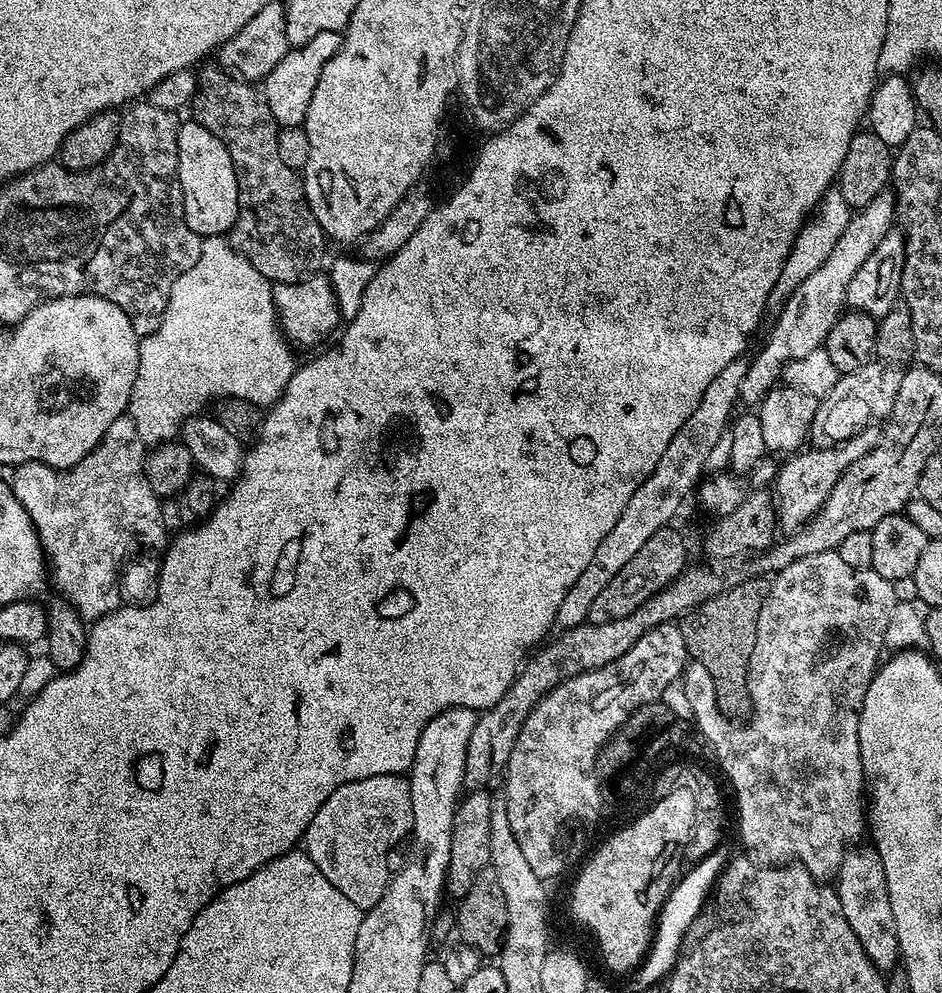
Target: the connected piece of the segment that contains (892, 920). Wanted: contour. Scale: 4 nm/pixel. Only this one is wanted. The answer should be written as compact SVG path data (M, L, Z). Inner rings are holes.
M856 846L845 852L834 887L836 893L840 895L842 914L846 914L846 922L850 922L850 930L858 934L858 942L862 942L862 950L866 950L866 954L876 968L888 974L897 967L900 960L896 915L890 906L890 894L880 855L876 853L875 847L860 847Z

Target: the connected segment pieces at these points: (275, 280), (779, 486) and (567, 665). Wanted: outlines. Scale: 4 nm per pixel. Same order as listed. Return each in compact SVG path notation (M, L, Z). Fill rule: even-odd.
M219 67L204 68L198 72L198 87L190 101L191 115L206 130L210 130L223 142L234 162L234 174L238 178L238 218L231 232L227 233L232 249L241 252L273 285L298 283L305 277L321 271L320 263L324 260L326 237L314 210L310 210L304 193L304 182L297 169L286 166L278 155L278 125L263 91L255 83L239 79Z
M875 423L868 428L858 430L858 434L845 440L838 440L827 446L812 446L816 448L810 449L809 452L800 450L789 455L785 459L788 461L784 465L782 463L779 465L774 477L774 485L776 484L774 496L778 501L779 523L789 524L789 529L792 530L807 524L815 516L816 510L826 502L830 490L834 490L838 478L842 478L844 471L854 462L858 462L858 458L870 454L874 446L878 446L881 431L881 425Z
M704 564L698 565L697 568L692 567L685 567L684 571L676 579L670 581L661 592L651 596L642 606L638 606L634 614L626 614L626 618L618 618L601 624L585 622L561 631L558 634L560 636L553 635L535 653L537 656L533 655L521 667L512 679L512 684L506 690L506 694L502 694L498 703L493 708L483 709L477 715L474 734L470 734L470 746L466 746L464 788L468 792L483 792L489 787L487 784L495 778L496 771L498 771L498 776L501 770L507 769L508 759L514 750L514 742L518 742L518 734L528 721L530 710L534 710L536 703L547 692L568 680L573 680L583 672L598 670L622 658L622 654L626 654L626 650L630 650L630 646L634 646L634 642L638 642L642 634L663 624L679 621L690 610L694 610L702 602L724 591L726 580L723 580L714 569L707 568Z

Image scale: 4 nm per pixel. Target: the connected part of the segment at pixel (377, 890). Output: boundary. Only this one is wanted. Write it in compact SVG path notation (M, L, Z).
M382 774L338 786L314 814L304 832L302 848L354 906L367 910L386 894L390 879L388 855L399 840L409 839L411 831L412 803L407 779L403 775Z

